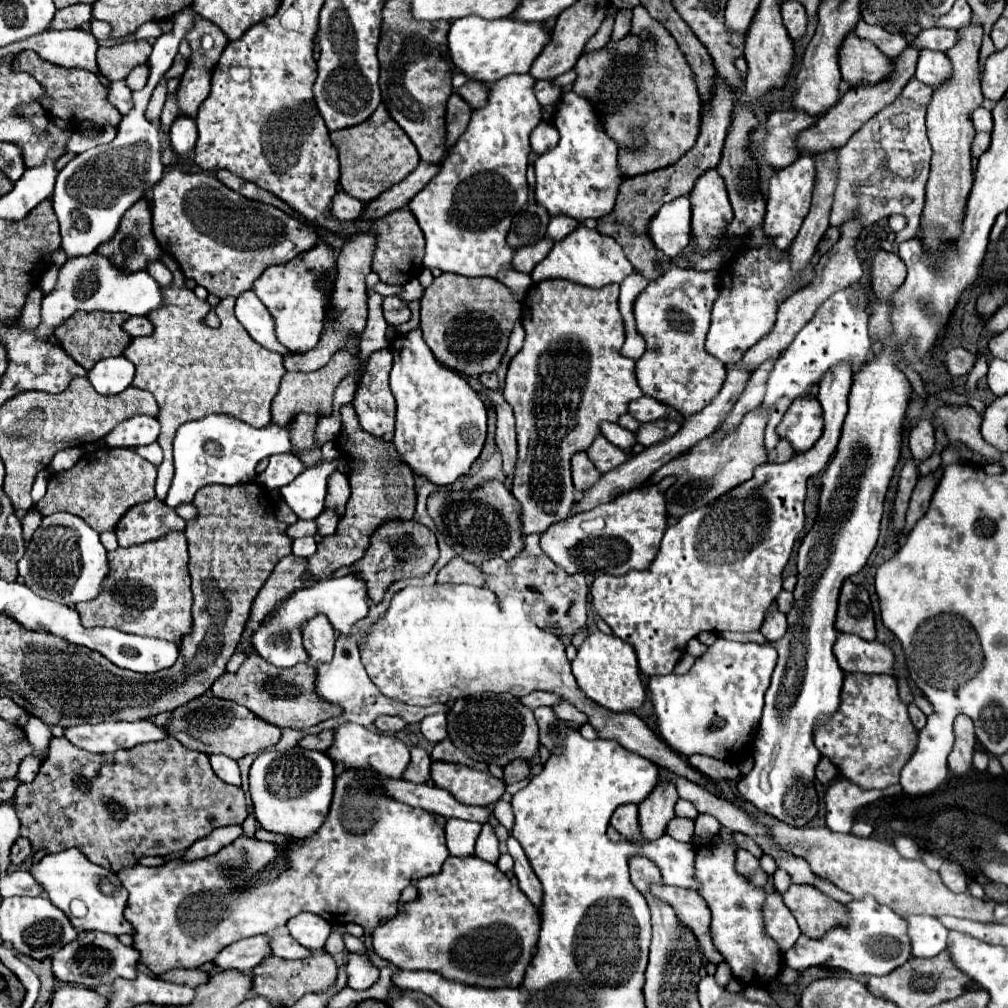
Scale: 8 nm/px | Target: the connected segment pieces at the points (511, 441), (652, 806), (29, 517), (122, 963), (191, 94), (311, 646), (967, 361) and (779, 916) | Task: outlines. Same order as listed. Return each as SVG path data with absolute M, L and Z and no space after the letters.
M464 376L464 378L468 380L468 384L470 384L474 390L484 390L484 392L490 396L490 400L494 402L494 408L496 408L496 414L498 414L498 424L496 424L496 444L498 444L498 448L500 448L500 452L502 452L502 470L504 470L506 476L510 476L510 474L514 474L514 462L516 462L516 432L514 432L514 414L512 414L512 406L502 398L502 392L500 392L500 390L490 392L490 390L484 388L478 380L468 378L468 376Z
M660 776L656 788L638 804L640 828L646 842L660 838L666 832L666 824L674 818L674 804L678 802L678 792L672 782Z
M30 508L30 510L28 510L28 514L26 514L26 516L24 516L24 520L22 520L22 528L24 528L24 540L30 540L30 538L32 538L34 530L40 526L40 522L42 522L40 512L38 512L38 510L34 510L34 508Z
M80 932L74 942L64 946L52 956L52 970L54 976L62 982L74 982L74 984L84 984L84 986L102 986L102 984L112 984L116 978L136 978L136 962L140 954L138 950L124 946L116 936L104 934L104 932Z
M194 14L194 26L186 32L186 42L190 42L190 48L192 48L192 54L190 54L190 66L186 68L186 72L182 74L182 80L180 80L180 88L178 88L178 104L180 104L180 114L186 114L186 116L196 116L196 110L198 106L206 100L206 96L210 94L210 78L212 78L212 72L214 72L214 66L218 64L218 58L220 54L224 52L226 44L228 44L228 38L226 34L212 22L204 20L202 16Z
M326 616L310 618L302 628L302 638L304 638L304 650L308 652L314 664L330 662L334 654L336 636Z
M954 348L946 354L946 368L952 376L966 376L976 362L976 354L970 354L964 348Z
M778 892L766 896L762 914L764 914L764 932L778 942L782 952L790 950L792 940L798 940L800 936L800 928L790 910L784 906L782 896Z

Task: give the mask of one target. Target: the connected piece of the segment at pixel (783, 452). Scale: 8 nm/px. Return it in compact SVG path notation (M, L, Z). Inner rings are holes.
M780 440L780 442L778 442L776 454L778 454L778 456L776 456L778 462L786 462L786 460L790 460L790 458L796 456L794 450L790 450L790 442L786 442L786 440Z

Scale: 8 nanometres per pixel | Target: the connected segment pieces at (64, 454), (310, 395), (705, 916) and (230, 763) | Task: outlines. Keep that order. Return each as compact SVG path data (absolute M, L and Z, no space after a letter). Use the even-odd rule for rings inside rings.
M70 448L70 450L60 450L52 462L50 462L50 468L54 472L62 472L62 470L68 470L72 468L76 462L80 460L80 448Z
M358 340L348 342L348 350L340 350L324 368L304 374L304 372L286 372L280 384L280 392L272 400L272 422L278 426L286 426L290 418L294 418L298 412L308 412L308 414L318 414L318 416L330 416L332 412L332 396L338 386L338 382L356 370L356 352L358 352Z
M654 886L652 892L664 902L674 906L678 918L696 934L698 944L704 950L704 956L714 964L722 962L722 954L712 944L710 908L706 906L704 898L696 890L678 888L678 886Z
M210 758L210 764L212 764L212 770L216 772L216 776L220 780L224 780L226 784L240 786L240 770L238 770L236 760L230 760L230 758Z

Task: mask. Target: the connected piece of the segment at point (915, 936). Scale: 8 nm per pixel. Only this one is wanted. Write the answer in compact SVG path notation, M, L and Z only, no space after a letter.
M910 916L906 922L908 922L910 944L912 944L912 956L930 958L946 948L948 928L940 924L938 918Z

